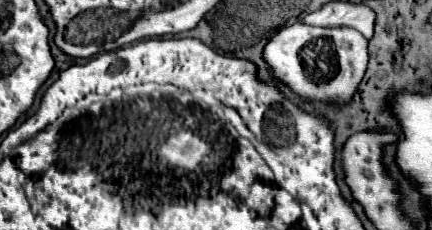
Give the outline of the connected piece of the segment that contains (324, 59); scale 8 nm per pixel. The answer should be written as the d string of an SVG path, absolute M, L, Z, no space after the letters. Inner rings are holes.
M295 23L291 27L281 29L263 49L263 57L265 61L271 65L271 71L283 81L287 83L295 93L299 93L301 97L307 99L317 99L317 101L327 101L333 99L337 103L345 103L353 97L365 67L367 67L367 39L359 33L353 31L351 27L309 27L307 23Z

